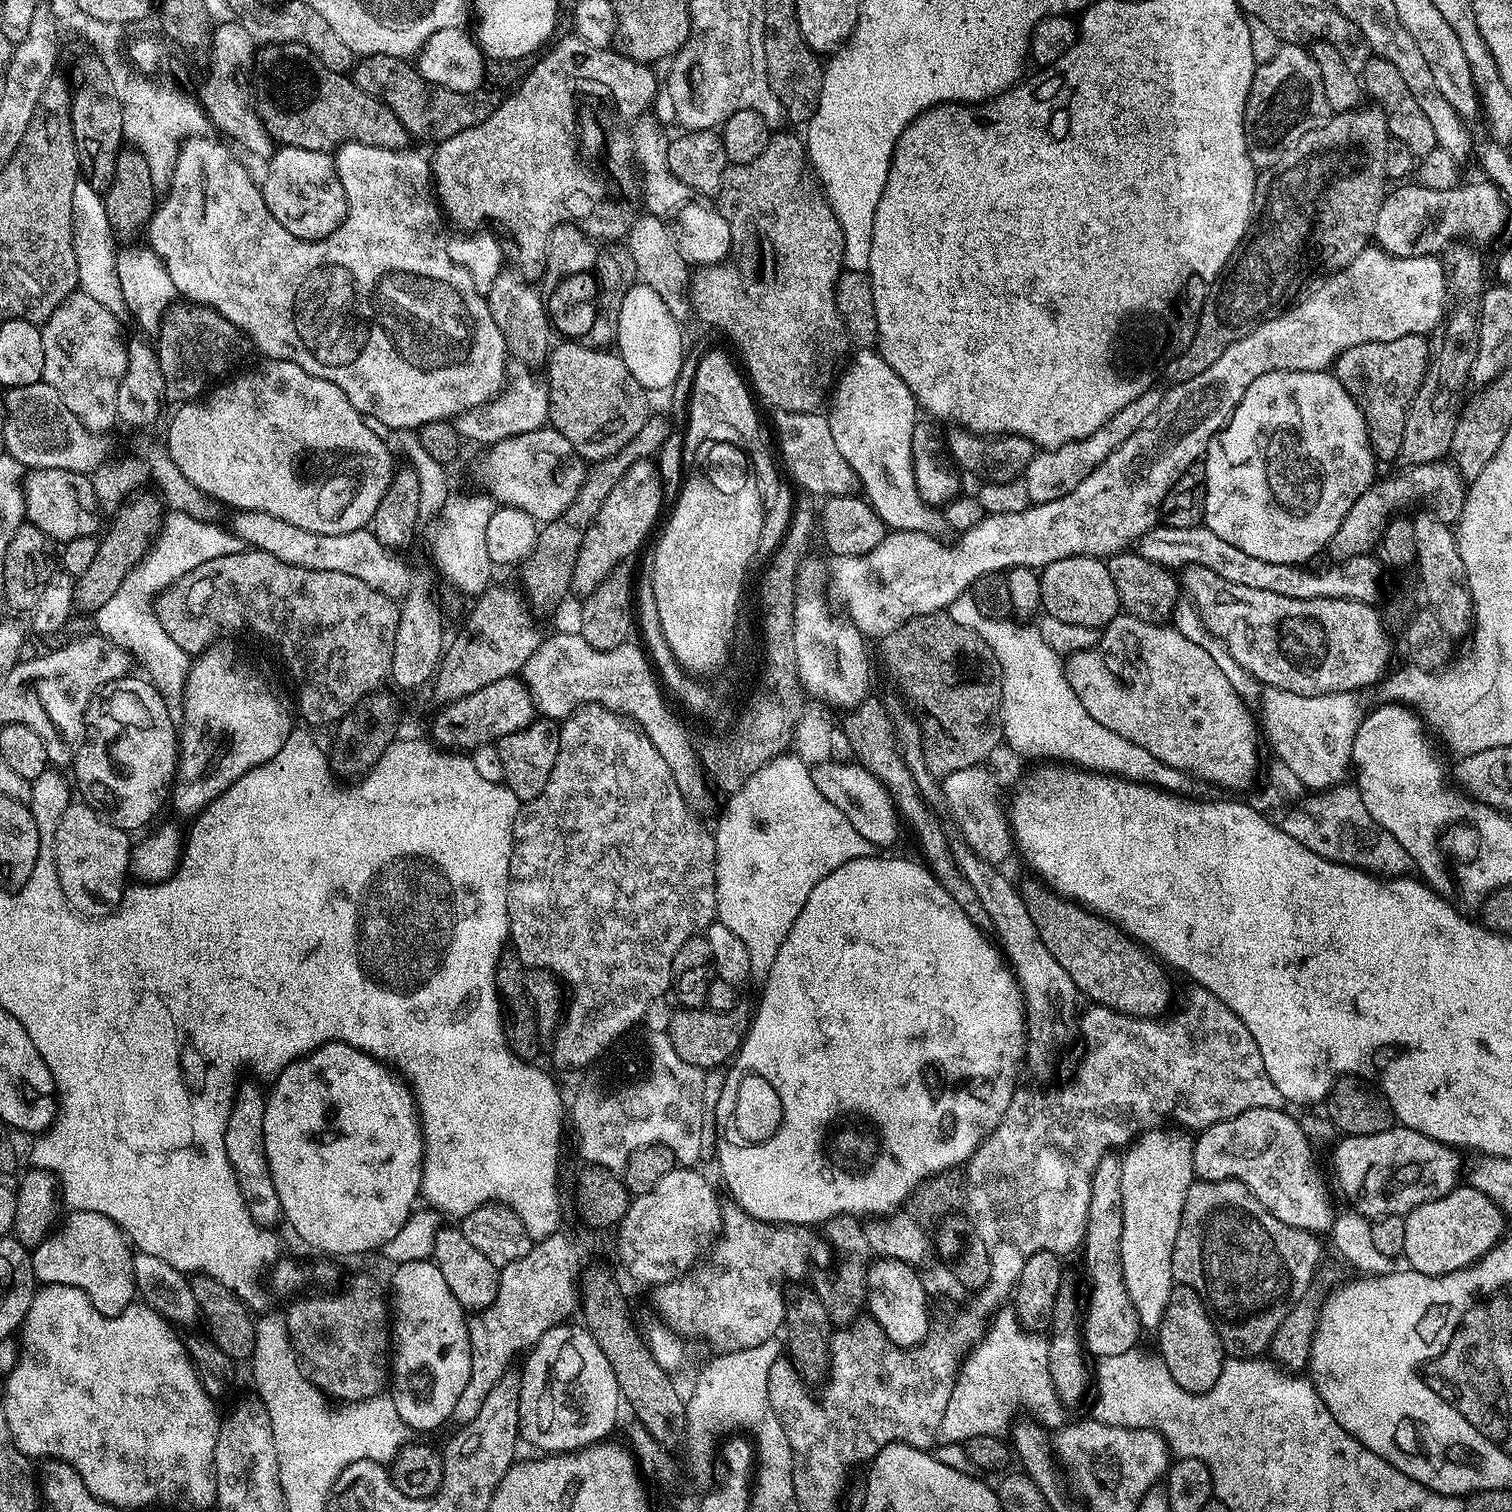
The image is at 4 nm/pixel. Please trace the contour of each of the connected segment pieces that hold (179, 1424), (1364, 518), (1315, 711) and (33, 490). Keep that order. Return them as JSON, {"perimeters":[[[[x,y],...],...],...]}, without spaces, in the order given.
{"perimeters":[[[[61,1284],[37,1287],[36,1296],[30,1302],[30,1310],[22,1325],[21,1352],[14,1370],[7,1373],[4,1384],[2,1407],[6,1410],[6,1422],[10,1426],[12,1441],[22,1455],[29,1458],[51,1458],[61,1460],[72,1467],[86,1482],[86,1490],[107,1504],[128,1508],[148,1508],[151,1504],[165,1504],[168,1508],[184,1508],[188,1500],[196,1508],[211,1509],[216,1502],[216,1471],[214,1470],[214,1446],[220,1429],[220,1420],[216,1416],[213,1397],[208,1395],[200,1384],[196,1367],[186,1351],[185,1343],[171,1332],[173,1329],[163,1316],[159,1316],[147,1304],[134,1302],[122,1314],[103,1316],[94,1310],[94,1306],[82,1290]]],[[[1438,459],[1432,463],[1413,463],[1405,467],[1401,476],[1388,476],[1385,480],[1377,479],[1360,495],[1358,502],[1350,506],[1346,518],[1342,518],[1342,526],[1338,526],[1338,534],[1334,534],[1330,545],[1337,561],[1354,558],[1371,553],[1380,543],[1390,517],[1402,504],[1408,504],[1419,496],[1436,496],[1434,511],[1436,517],[1449,526],[1455,525],[1464,510],[1466,497],[1466,479],[1455,463],[1447,459]]],[[[1387,673],[1382,676],[1380,680],[1378,680],[1375,684],[1368,689],[1360,689],[1358,691],[1342,691],[1336,692],[1334,695],[1318,695],[1318,696],[1308,696],[1308,695],[1300,695],[1293,694],[1289,691],[1282,691],[1280,688],[1270,688],[1265,687],[1262,692],[1262,706],[1264,708],[1262,712],[1262,716],[1266,722],[1266,732],[1270,738],[1270,742],[1274,748],[1274,752],[1277,755],[1276,758],[1279,760],[1279,763],[1286,765],[1286,767],[1290,768],[1290,771],[1293,772],[1295,776],[1297,776],[1298,780],[1300,780],[1302,786],[1305,789],[1308,789],[1312,792],[1325,792],[1330,789],[1339,787],[1345,780],[1343,780],[1347,774],[1349,777],[1352,765],[1352,752],[1353,752],[1353,744],[1354,744],[1354,736],[1358,732],[1358,728],[1360,727],[1362,721],[1368,716],[1368,713],[1371,712],[1372,708],[1380,707],[1382,704],[1388,703],[1401,703],[1401,699],[1398,696],[1386,696],[1384,692],[1384,688],[1389,688],[1392,685],[1393,673]]],[[[38,468],[27,473],[23,489],[27,523],[38,526],[48,535],[49,540],[63,542],[96,536],[101,531],[102,509],[94,494],[91,475],[74,470]]]]}

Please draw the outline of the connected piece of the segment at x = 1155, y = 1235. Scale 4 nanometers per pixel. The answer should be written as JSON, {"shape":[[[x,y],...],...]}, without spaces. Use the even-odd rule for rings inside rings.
{"shape":[[[1161,1126],[1136,1137],[1127,1145],[1122,1166],[1122,1236],[1120,1266],[1130,1302],[1140,1320],[1141,1329],[1159,1329],[1166,1302],[1170,1298],[1174,1238],[1182,1222],[1182,1206],[1188,1187],[1194,1183],[1192,1145],[1180,1130],[1167,1132]],[[1128,1152],[1128,1153],[1127,1153]]]}

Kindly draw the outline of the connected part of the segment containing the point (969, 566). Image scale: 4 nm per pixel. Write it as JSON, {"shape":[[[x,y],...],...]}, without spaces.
{"shape":[[[1369,246],[1362,250],[1362,254],[1358,254],[1358,258],[1354,258],[1354,262],[1350,262],[1346,267],[1333,271],[1329,276],[1332,277],[1329,280],[1322,281],[1308,297],[1305,295],[1299,302],[1293,303],[1287,312],[1283,312],[1280,316],[1275,316],[1269,320],[1264,319],[1258,327],[1250,330],[1250,334],[1246,334],[1242,338],[1238,338],[1238,342],[1226,346],[1226,351],[1214,363],[1206,366],[1206,370],[1202,370],[1202,374],[1194,374],[1194,378],[1173,383],[1171,385],[1172,389],[1169,392],[1165,391],[1161,395],[1158,402],[1158,410],[1154,410],[1154,414],[1150,414],[1150,418],[1146,418],[1146,422],[1142,422],[1142,426],[1138,426],[1138,430],[1134,430],[1134,434],[1130,434],[1130,438],[1126,438],[1126,442],[1122,442],[1122,446],[1118,446],[1118,450],[1114,450],[1114,454],[1110,454],[1110,458],[1103,460],[1090,475],[1082,478],[1082,482],[1078,482],[1078,486],[1074,486],[1072,492],[1062,494],[1062,498],[1054,498],[1045,504],[1033,503],[1028,508],[1017,513],[985,514],[974,526],[970,526],[966,531],[959,533],[955,537],[956,541],[953,544],[947,544],[939,535],[930,533],[889,531],[882,538],[882,542],[878,542],[878,546],[874,546],[874,550],[870,550],[870,554],[835,557],[831,561],[833,563],[832,568],[830,564],[830,578],[831,581],[833,578],[841,598],[844,599],[845,606],[848,607],[846,609],[848,619],[856,623],[858,630],[863,632],[865,637],[872,638],[872,636],[877,636],[877,638],[883,638],[890,635],[894,630],[898,630],[916,616],[925,616],[931,612],[947,610],[950,602],[954,602],[954,598],[958,598],[964,592],[969,591],[973,582],[985,574],[1004,574],[1014,567],[1042,570],[1050,562],[1058,562],[1067,556],[1099,556],[1107,558],[1115,553],[1125,551],[1125,548],[1139,540],[1142,534],[1146,534],[1150,529],[1157,527],[1160,503],[1166,498],[1166,494],[1170,494],[1170,486],[1174,486],[1174,482],[1178,482],[1178,478],[1182,478],[1184,471],[1192,464],[1197,463],[1204,453],[1207,452],[1208,443],[1212,441],[1214,434],[1219,432],[1232,417],[1238,402],[1242,402],[1242,394],[1246,394],[1246,386],[1250,386],[1250,382],[1254,382],[1254,378],[1262,378],[1262,374],[1270,374],[1271,372],[1323,372],[1331,369],[1335,365],[1336,359],[1346,350],[1350,350],[1350,346],[1362,346],[1366,342],[1389,342],[1393,341],[1394,338],[1406,338],[1407,336],[1424,336],[1429,334],[1428,332],[1434,331],[1436,327],[1439,329],[1442,321],[1445,319],[1446,311],[1444,312],[1444,307],[1448,304],[1448,296],[1450,297],[1450,283],[1445,268],[1436,256],[1398,258],[1397,256],[1389,256],[1388,253],[1381,251],[1378,246]]]}

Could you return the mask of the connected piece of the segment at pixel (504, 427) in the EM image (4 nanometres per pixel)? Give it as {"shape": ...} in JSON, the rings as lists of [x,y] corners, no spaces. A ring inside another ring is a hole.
{"shape":[[[524,362],[509,363],[508,379],[503,393],[489,404],[472,408],[471,411],[455,417],[455,428],[465,441],[473,440],[476,444],[491,446],[518,434],[530,434],[530,430],[538,430],[549,423],[548,385],[528,368],[531,367]]]}

